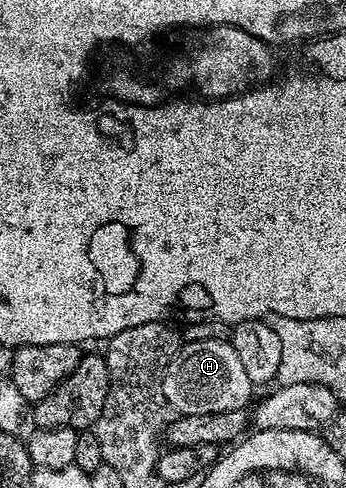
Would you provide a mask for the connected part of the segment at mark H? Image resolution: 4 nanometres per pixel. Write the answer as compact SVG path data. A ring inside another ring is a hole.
M220 340L185 343L163 372L166 405L178 414L211 414L240 410L251 405L250 393L255 393L255 390L254 383L248 380L234 349L229 342Z

